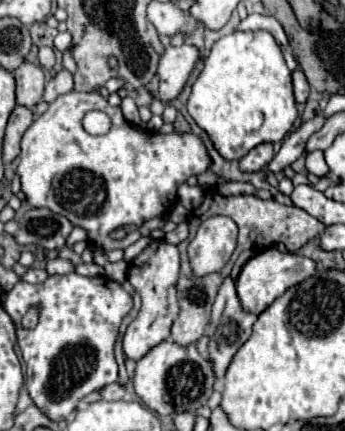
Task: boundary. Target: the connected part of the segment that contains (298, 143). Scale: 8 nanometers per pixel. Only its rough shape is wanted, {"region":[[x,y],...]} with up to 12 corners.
{"region":[[314,116],[284,138],[280,152],[268,164],[268,172],[278,174],[294,164],[306,140],[324,124]]}

